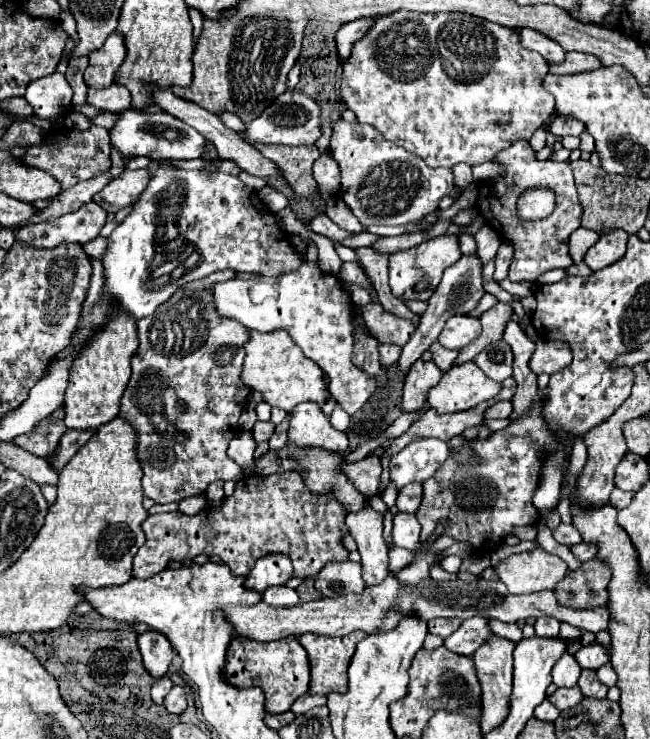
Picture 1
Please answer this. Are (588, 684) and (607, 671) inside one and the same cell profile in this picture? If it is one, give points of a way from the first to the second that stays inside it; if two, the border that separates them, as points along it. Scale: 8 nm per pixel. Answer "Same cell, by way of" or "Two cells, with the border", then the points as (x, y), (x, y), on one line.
Two cells, with the border (596, 670), (598, 680), (609, 688)

